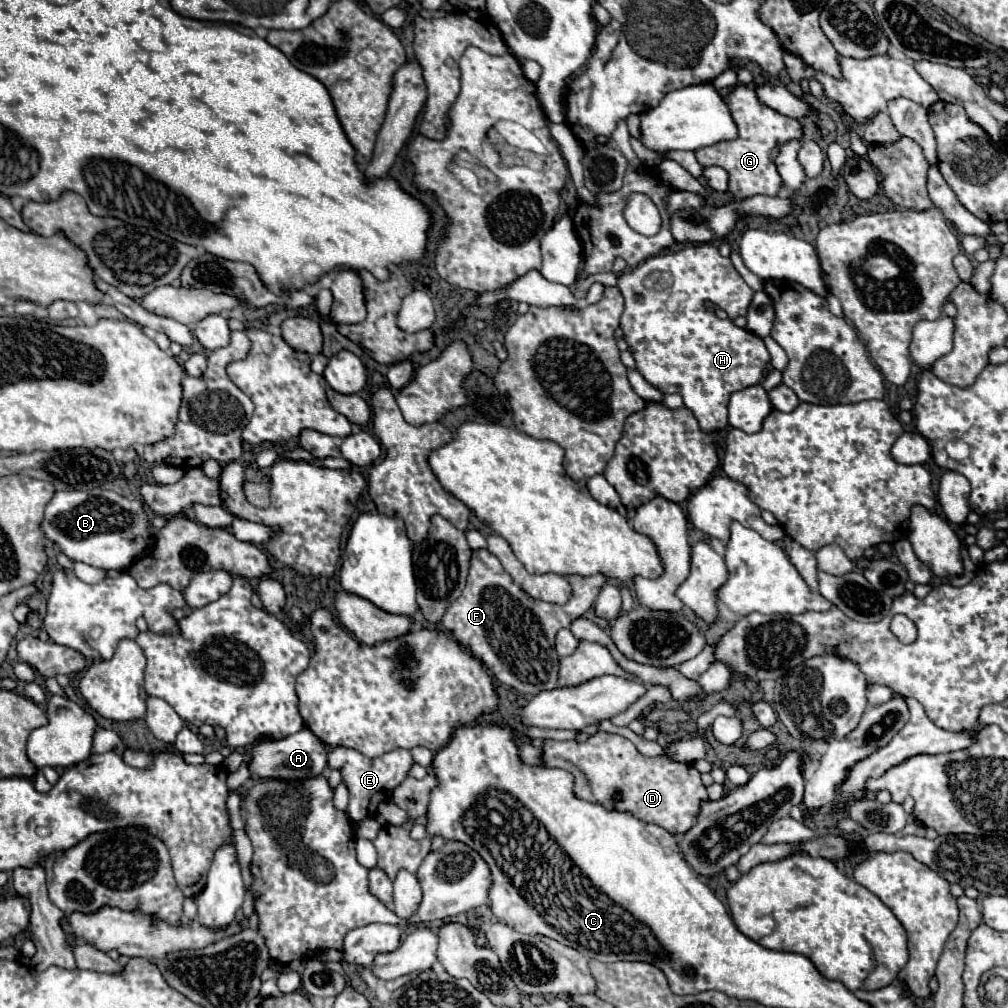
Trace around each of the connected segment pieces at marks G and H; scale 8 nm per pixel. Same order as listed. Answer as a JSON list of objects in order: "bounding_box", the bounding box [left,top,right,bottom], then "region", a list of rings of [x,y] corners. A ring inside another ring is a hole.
[{"bounding_box":[695,84,803,198],"region":[[[737,84],[725,98],[729,112],[739,128],[739,136],[737,140],[727,140],[727,142],[719,142],[715,146],[707,146],[695,152],[697,162],[707,168],[707,166],[721,166],[729,172],[731,184],[729,184],[729,192],[733,192],[735,198],[749,198],[755,194],[769,194],[775,196],[781,190],[781,178],[779,172],[775,168],[775,156],[781,150],[781,146],[789,140],[799,140],[803,136],[803,128],[799,124],[799,120],[783,116],[775,110],[771,110],[769,106],[763,106],[757,98],[755,92],[745,86],[745,84]]]},{"bounding_box":[617,244,769,430],"region":[[[713,244],[685,246],[683,250],[673,254],[651,256],[639,266],[623,272],[617,286],[625,296],[621,328],[625,332],[629,352],[637,362],[637,370],[649,384],[653,384],[661,392],[681,394],[685,406],[693,410],[695,418],[699,420],[701,430],[723,430],[727,426],[727,398],[731,396],[731,392],[759,384],[769,364],[769,352],[763,340],[749,330],[737,328],[733,324],[733,318],[747,312],[753,290],[733,268],[731,260],[723,258]],[[707,302],[713,302],[721,310],[725,310],[727,318],[721,320],[713,310],[705,306]]]}]

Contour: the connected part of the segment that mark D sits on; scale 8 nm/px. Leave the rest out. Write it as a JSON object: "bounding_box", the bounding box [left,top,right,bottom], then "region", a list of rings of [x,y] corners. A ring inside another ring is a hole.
{"bounding_box":[543,732,707,834],"region":[[[597,732],[583,744],[545,740],[543,752],[543,758],[561,756],[577,764],[587,774],[597,802],[609,810],[627,810],[645,822],[665,828],[671,834],[683,834],[683,830],[689,830],[695,822],[695,814],[699,812],[699,802],[707,798],[701,774],[693,764],[677,762],[665,754],[647,758],[633,746],[631,740],[617,734]]]}

